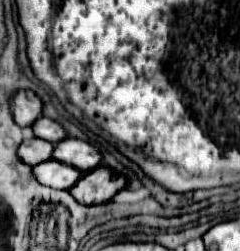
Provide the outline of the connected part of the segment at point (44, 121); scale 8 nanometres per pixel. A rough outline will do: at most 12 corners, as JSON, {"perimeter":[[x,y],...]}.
{"perimeter":[[47,117],[31,125],[35,137],[59,143],[67,137],[57,121]]}

